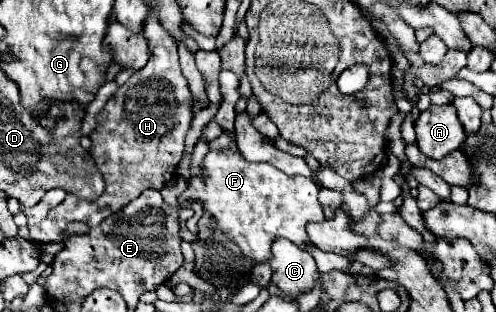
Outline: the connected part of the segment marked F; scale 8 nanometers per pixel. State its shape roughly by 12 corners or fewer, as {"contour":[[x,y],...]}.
{"contour":[[203,157],[183,197],[199,201],[255,263],[275,237],[301,247],[325,219],[307,177]]}

